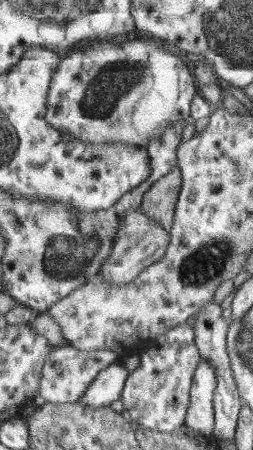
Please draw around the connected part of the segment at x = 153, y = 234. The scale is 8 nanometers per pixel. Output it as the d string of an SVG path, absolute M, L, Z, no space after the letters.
M143 205L128 213L125 223L121 223L120 232L117 233L117 241L114 242L111 255L105 261L105 267L101 269L101 278L117 284L125 284L137 280L137 276L145 271L151 264L157 263L165 256L171 242L171 231L161 227L161 221L157 221L152 214L145 213Z

